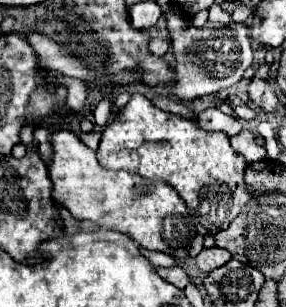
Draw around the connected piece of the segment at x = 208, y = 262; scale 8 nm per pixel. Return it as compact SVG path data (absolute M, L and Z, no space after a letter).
M213 246L213 248L203 248L203 250L197 254L195 260L197 260L197 266L199 266L203 272L211 272L211 270L223 266L225 262L229 262L229 260L231 260L231 254L229 254L229 250L225 250L225 248Z

